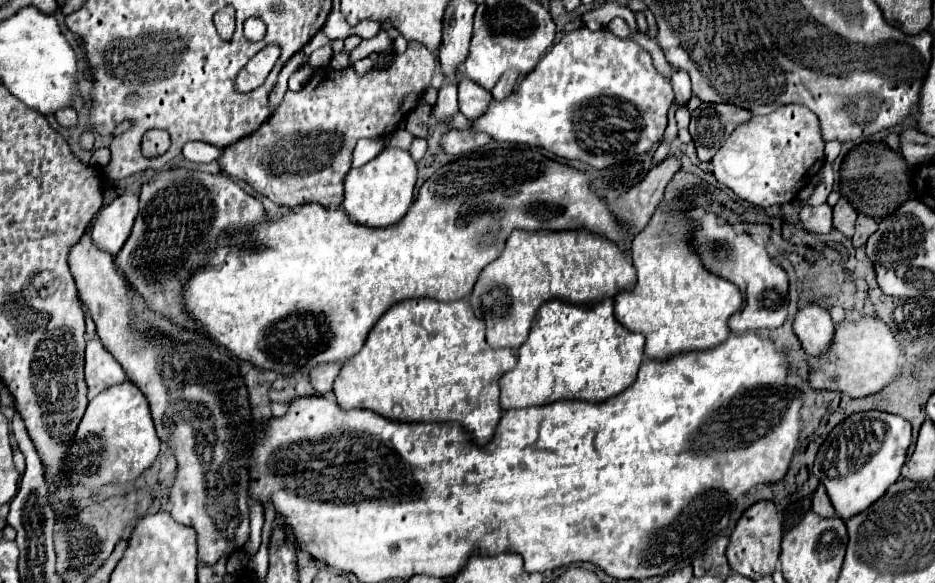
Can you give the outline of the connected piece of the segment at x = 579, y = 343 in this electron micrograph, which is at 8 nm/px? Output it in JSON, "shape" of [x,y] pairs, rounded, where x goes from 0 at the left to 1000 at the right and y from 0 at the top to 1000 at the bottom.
{"shape":[[[588,515],[575,532],[565,583],[554,600],[554,624],[535,648],[535,696],[537,703],[582,696],[595,686],[627,686],[646,690],[667,672],[682,642],[689,614],[689,576],[670,566],[655,535],[655,515],[635,525],[610,525],[599,515]]]}

